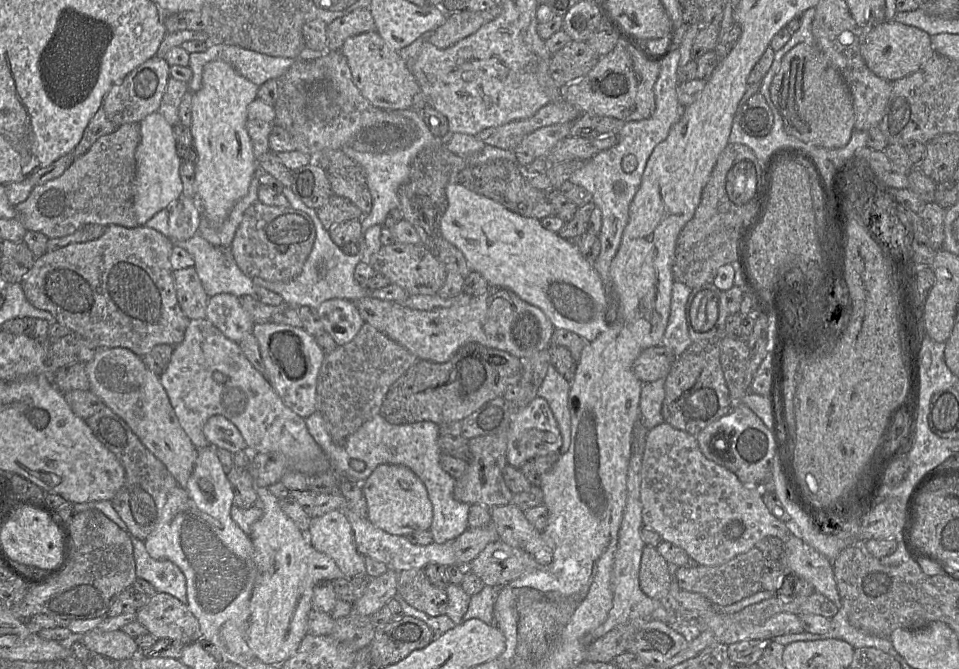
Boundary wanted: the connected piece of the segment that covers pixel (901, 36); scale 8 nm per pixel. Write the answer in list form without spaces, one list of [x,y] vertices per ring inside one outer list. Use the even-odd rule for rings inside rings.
[[[894,20],[868,27],[860,50],[867,67],[876,76],[889,82],[918,71],[935,53],[931,37],[925,31]]]

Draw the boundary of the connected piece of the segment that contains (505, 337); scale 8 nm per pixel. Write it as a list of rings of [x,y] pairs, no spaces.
[[[489,287],[486,293],[472,297],[464,304],[435,310],[413,310],[368,295],[353,302],[364,323],[406,348],[418,360],[436,363],[447,362],[467,343],[502,350],[519,359],[529,358],[550,346],[555,329],[540,308],[525,302],[510,290],[495,287]]]

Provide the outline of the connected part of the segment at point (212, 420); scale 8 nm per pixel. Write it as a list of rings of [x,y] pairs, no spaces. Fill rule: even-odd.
[[[222,415],[211,416],[203,427],[203,433],[211,447],[224,448],[233,454],[247,448],[237,427]]]

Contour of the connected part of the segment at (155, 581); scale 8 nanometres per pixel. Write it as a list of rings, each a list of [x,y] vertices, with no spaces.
[[[131,535],[136,564],[136,576],[150,582],[157,592],[165,592],[187,604],[186,580],[172,561],[154,559],[146,550],[144,541]]]

